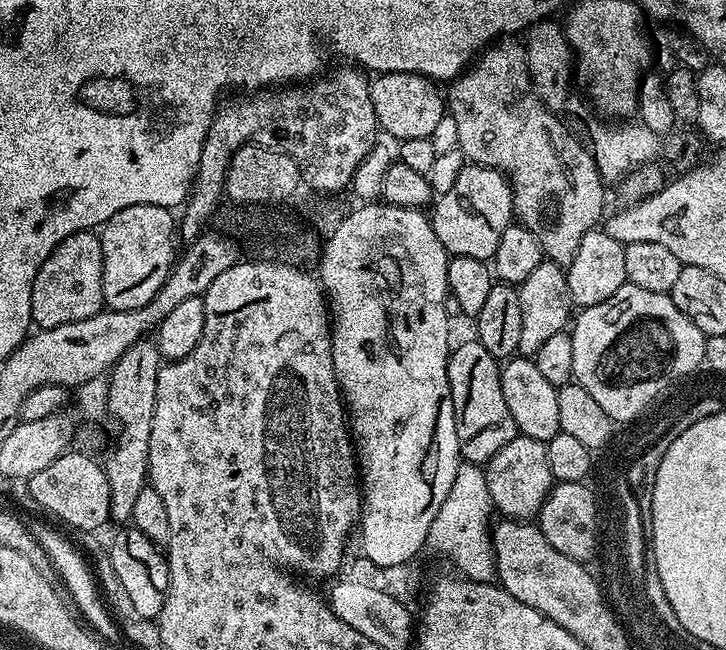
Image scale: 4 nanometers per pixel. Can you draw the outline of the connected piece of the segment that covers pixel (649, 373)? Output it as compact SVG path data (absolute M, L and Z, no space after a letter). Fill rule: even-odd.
M629 283L623 284L618 290L618 294L614 294L614 298L606 298L606 302L598 302L596 306L579 309L571 321L570 335L574 346L574 370L572 375L575 383L582 385L598 402L598 406L602 406L602 410L606 410L606 414L610 414L612 420L616 416L630 416L632 418L632 412L636 412L636 408L640 408L640 404L644 404L644 400L648 400L648 396L655 399L660 384L664 385L674 376L683 380L691 377L689 376L691 372L696 367L699 366L700 368L704 364L704 332L698 330L698 326L694 326L694 322L690 322L690 318L686 318L686 314L682 314L682 310L678 310L678 306L674 306L671 295L667 292L642 290L642 286L634 286Z

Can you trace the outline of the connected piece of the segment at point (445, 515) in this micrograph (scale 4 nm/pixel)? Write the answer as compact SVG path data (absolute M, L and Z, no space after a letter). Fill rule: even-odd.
M464 462L451 473L450 479L450 494L446 494L446 502L442 502L442 510L438 510L434 518L428 544L434 551L441 552L459 575L469 580L491 581L496 574L490 531L494 509L490 490L486 490L486 474L481 465Z

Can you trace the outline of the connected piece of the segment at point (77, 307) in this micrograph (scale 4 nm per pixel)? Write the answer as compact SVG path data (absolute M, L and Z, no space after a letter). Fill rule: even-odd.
M95 231L75 232L59 244L42 262L32 283L30 306L32 323L37 329L62 326L66 322L82 322L105 307L102 294L102 242Z

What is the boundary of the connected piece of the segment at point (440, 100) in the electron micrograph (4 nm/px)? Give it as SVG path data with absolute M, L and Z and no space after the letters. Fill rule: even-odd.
M381 72L375 77L372 89L366 95L372 99L370 110L376 116L381 133L389 132L393 141L410 138L432 138L446 120L446 100L439 92L437 81L420 76L417 72Z

